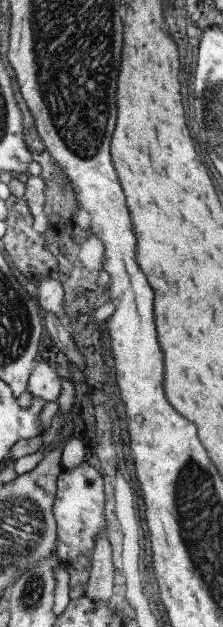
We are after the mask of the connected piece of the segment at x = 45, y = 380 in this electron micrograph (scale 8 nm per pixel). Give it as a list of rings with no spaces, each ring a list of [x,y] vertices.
[[[39,362],[33,365],[25,391],[32,398],[41,398],[45,402],[54,401],[61,392],[61,379],[47,362]]]

